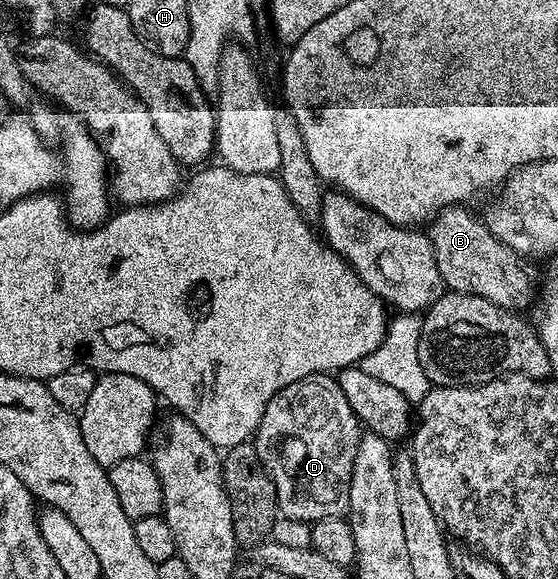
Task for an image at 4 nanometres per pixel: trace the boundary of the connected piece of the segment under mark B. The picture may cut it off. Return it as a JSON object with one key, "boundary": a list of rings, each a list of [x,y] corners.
{"boundary":[[[464,205],[448,206],[428,223],[427,233],[435,248],[441,281],[452,293],[483,296],[505,310],[525,312],[529,297],[535,294],[526,259],[500,242],[478,215],[476,218]]]}

